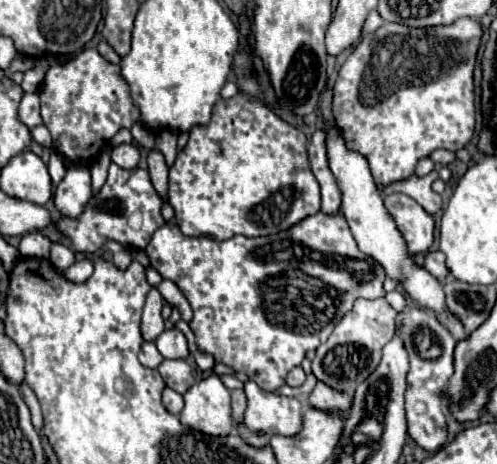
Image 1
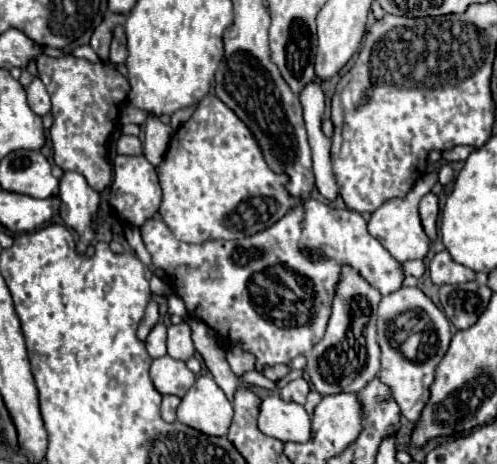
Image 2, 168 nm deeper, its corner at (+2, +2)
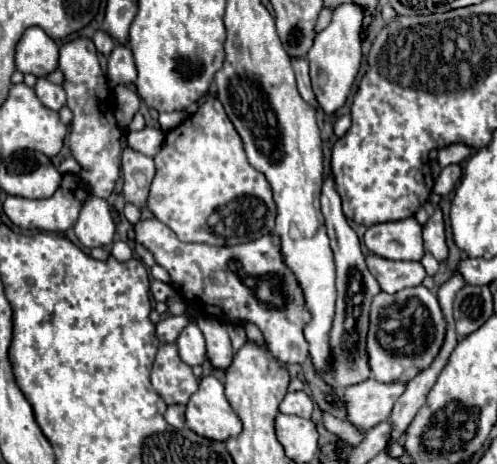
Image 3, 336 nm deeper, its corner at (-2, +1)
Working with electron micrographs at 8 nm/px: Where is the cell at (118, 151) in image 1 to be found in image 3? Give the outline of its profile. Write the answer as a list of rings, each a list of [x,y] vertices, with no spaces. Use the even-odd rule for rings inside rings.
[[[144,127],[142,131],[128,133],[128,147],[134,151],[140,151],[142,155],[148,155],[148,157],[154,157],[160,151],[162,141],[164,141],[162,131],[154,129],[154,127]]]

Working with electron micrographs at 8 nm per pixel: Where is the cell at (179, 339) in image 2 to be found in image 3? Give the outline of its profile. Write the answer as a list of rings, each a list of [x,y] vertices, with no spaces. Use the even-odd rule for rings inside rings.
[[[190,321],[190,325],[186,325],[180,333],[180,337],[176,339],[176,347],[178,347],[178,355],[184,363],[188,363],[190,367],[194,365],[202,365],[206,361],[206,347],[204,347],[204,337],[202,331],[198,329],[196,323]]]

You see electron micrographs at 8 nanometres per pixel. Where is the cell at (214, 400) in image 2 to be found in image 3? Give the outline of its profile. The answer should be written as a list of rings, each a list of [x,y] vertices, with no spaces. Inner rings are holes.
[[[214,375],[202,377],[198,391],[186,405],[186,425],[202,437],[226,441],[242,431],[242,421],[224,395],[224,385]]]

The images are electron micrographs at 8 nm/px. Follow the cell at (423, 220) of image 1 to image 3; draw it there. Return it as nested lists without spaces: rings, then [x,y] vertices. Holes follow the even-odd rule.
[[[414,217],[376,223],[368,227],[364,243],[370,253],[376,253],[386,259],[420,261],[424,255],[422,225]]]

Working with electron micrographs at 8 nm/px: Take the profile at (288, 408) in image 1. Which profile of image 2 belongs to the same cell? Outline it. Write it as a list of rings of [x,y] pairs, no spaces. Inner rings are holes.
[[[266,396],[260,404],[258,426],[266,436],[282,442],[306,442],[310,440],[310,416],[296,402],[284,402],[280,396]]]

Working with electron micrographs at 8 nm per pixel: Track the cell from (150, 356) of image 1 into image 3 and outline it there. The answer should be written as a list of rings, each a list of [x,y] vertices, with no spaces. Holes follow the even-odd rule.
[[[170,315],[170,317],[160,319],[160,321],[156,323],[158,341],[160,341],[160,343],[174,343],[176,337],[178,337],[178,333],[182,331],[182,327],[188,325],[188,321],[190,321],[190,319],[184,317],[184,315],[180,315],[180,317]]]

